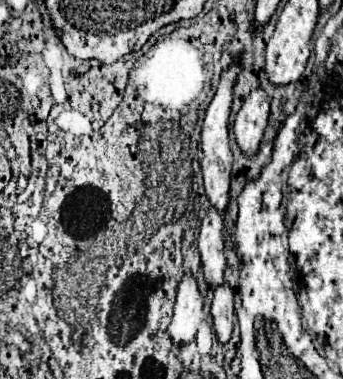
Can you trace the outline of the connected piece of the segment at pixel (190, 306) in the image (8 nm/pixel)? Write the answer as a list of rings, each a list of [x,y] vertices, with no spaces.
[[[184,277],[178,289],[176,307],[168,325],[168,335],[176,347],[184,347],[196,339],[198,325],[204,321],[202,295],[192,277]]]

